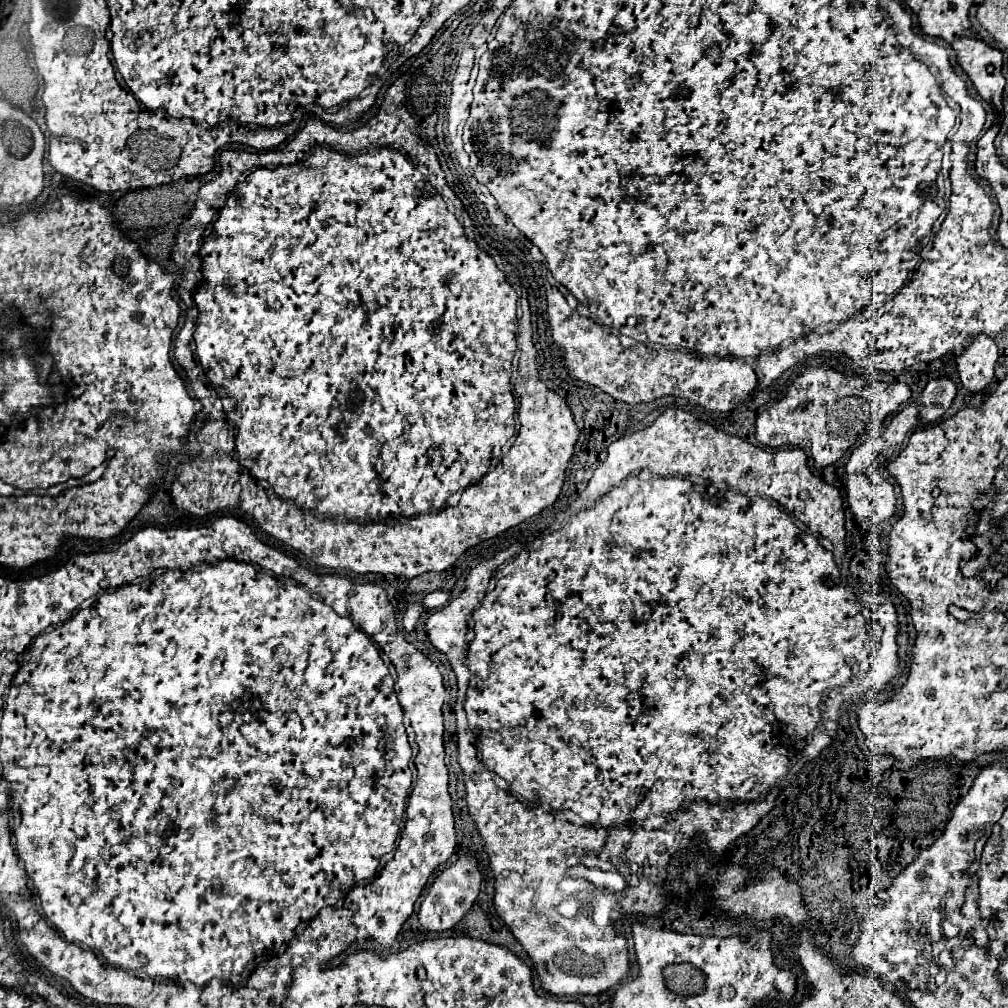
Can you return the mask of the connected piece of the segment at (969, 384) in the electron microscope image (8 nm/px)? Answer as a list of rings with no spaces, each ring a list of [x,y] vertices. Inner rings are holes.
[[[979,334],[975,342],[961,356],[957,356],[957,368],[963,388],[973,394],[985,390],[993,380],[997,358],[999,350],[995,342],[989,336]]]

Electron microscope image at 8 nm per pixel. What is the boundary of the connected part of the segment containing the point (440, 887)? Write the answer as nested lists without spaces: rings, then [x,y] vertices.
[[[463,856],[457,862],[453,862],[451,868],[445,868],[435,878],[435,882],[431,884],[425,900],[421,902],[421,910],[419,910],[421,926],[425,930],[431,930],[431,932],[443,932],[443,930],[453,928],[465,916],[465,912],[473,906],[473,902],[479,894],[479,888],[481,888],[481,880],[483,878],[481,878],[481,872],[477,868],[475,858]]]

